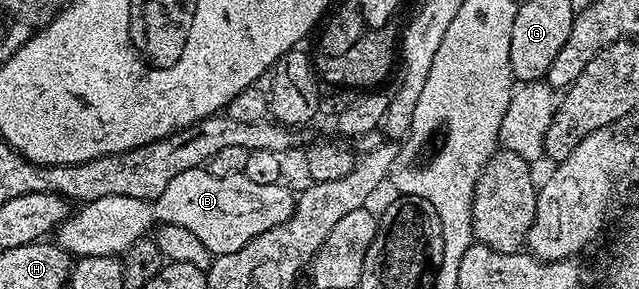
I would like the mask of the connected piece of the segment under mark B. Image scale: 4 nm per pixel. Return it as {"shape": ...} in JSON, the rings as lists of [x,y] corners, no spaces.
{"shape":[[[197,168],[178,172],[178,176],[174,176],[174,180],[170,180],[170,184],[166,184],[164,191],[151,200],[134,196],[102,196],[93,202],[83,203],[78,208],[81,210],[73,209],[66,221],[56,227],[54,241],[57,246],[61,246],[63,250],[73,256],[82,258],[91,254],[120,256],[123,255],[126,248],[130,248],[130,244],[145,237],[157,224],[168,223],[181,225],[194,232],[194,235],[202,240],[213,256],[229,254],[238,252],[238,248],[242,248],[250,240],[254,240],[254,236],[288,221],[296,210],[296,200],[297,195],[291,194],[280,182],[258,184],[255,180],[250,180],[244,173],[214,175],[206,168]]]}

